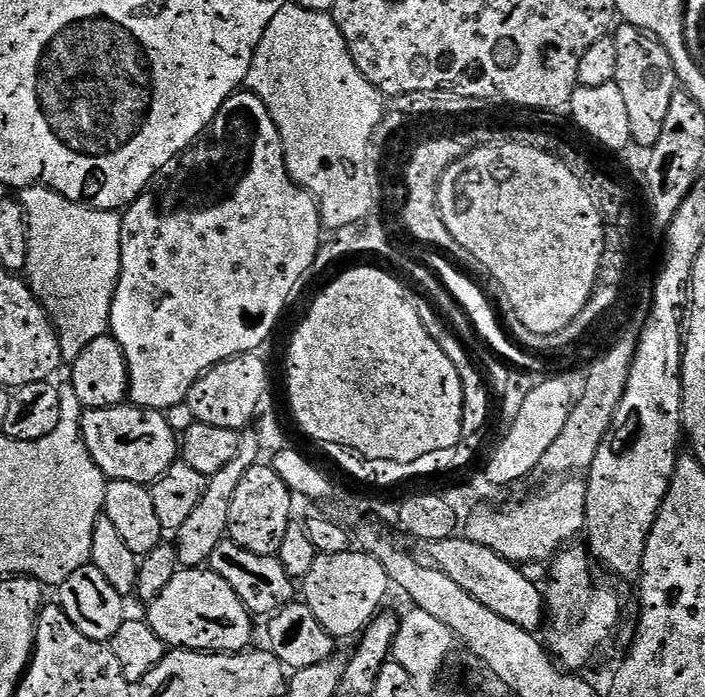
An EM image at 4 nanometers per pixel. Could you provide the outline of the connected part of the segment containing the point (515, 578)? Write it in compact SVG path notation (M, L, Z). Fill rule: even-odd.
M467 538L433 540L427 548L427 559L435 567L441 568L446 578L458 582L466 594L478 598L486 610L494 610L494 614L506 618L506 622L514 622L514 626L522 626L522 630L527 632L536 632L539 624L545 623L546 596L541 585L539 588L530 577L523 576L520 573L523 571L513 561Z

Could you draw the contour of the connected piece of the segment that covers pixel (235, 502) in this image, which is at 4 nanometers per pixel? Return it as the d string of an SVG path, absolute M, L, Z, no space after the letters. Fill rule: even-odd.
M256 463L253 468L246 470L242 482L238 482L238 490L234 490L227 535L235 544L254 554L271 556L279 553L286 526L294 516L292 500L294 501L293 493L288 491L286 482L278 478L276 471L267 463Z

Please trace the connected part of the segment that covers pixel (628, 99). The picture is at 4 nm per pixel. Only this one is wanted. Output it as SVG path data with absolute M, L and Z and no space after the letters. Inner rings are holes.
M621 23L611 39L614 42L614 51L618 53L618 70L614 82L618 90L622 90L622 99L626 102L632 144L651 150L661 137L671 99L678 91L674 64L658 37L635 28L634 25Z

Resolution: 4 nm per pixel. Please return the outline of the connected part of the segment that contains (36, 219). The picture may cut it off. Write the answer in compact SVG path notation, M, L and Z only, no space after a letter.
M47 186L23 189L18 199L28 215L26 276L36 299L44 305L56 325L61 357L71 362L76 360L82 350L86 350L90 342L94 342L94 338L109 331L108 315L116 289L116 279L120 276L120 216L116 212L100 212L97 208L87 208L85 204L70 202Z

